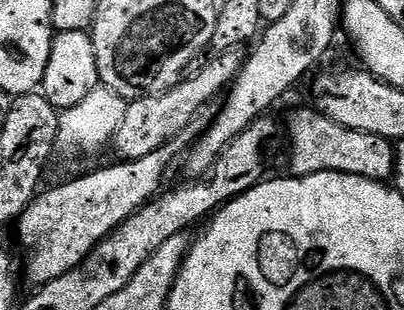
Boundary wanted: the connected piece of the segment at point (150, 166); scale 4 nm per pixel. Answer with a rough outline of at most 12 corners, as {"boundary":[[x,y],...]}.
{"boundary":[[201,108],[173,141],[35,197],[17,223],[27,278],[80,266],[210,128]]}

